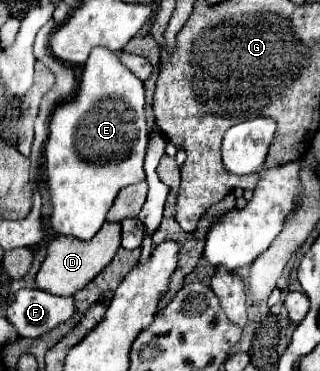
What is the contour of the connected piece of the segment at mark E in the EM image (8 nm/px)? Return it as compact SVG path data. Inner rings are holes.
M94 48L84 64L82 80L72 102L54 110L46 142L46 174L52 202L50 228L58 236L92 238L106 222L106 214L122 188L144 180L144 148L148 128L144 120L142 82L106 48Z

